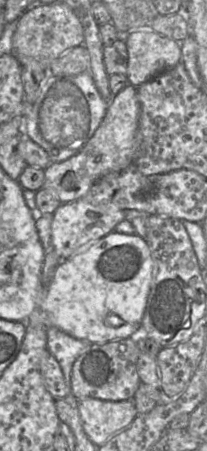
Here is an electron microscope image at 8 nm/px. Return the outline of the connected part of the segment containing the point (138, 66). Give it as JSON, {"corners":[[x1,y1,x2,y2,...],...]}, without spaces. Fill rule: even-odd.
{"corners":[[149,27,126,36,128,67,126,76,135,87,170,69,182,59,180,44]]}

